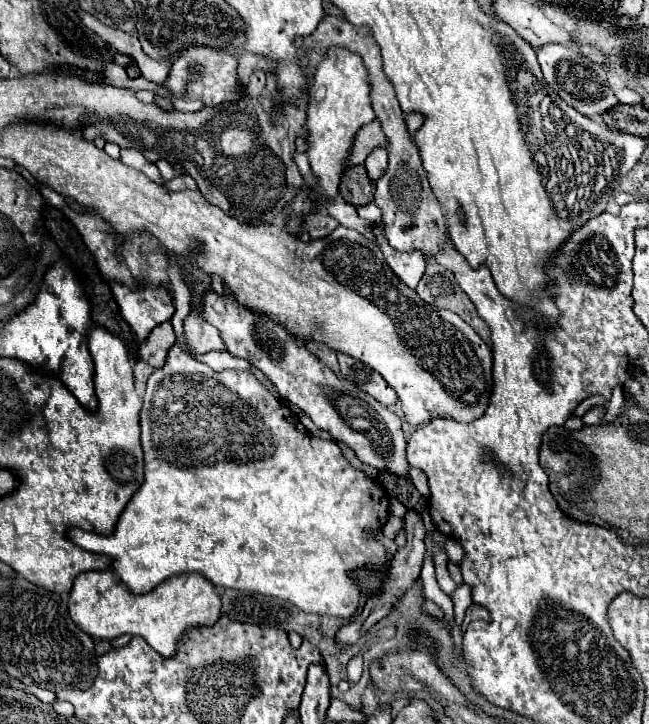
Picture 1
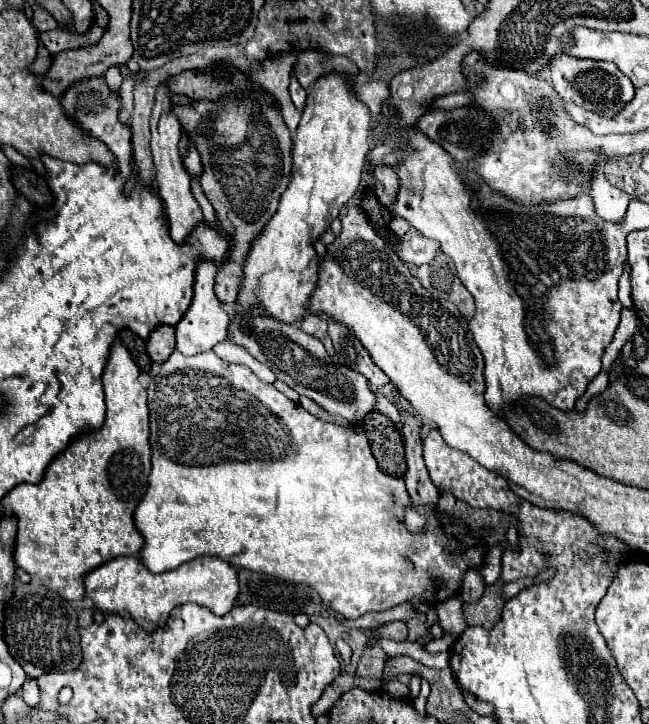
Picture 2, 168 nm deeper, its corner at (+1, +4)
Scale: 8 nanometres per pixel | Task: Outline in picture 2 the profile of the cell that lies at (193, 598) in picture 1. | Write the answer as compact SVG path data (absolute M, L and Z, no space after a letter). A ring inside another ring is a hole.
M119 556L87 574L85 594L91 596L95 608L99 608L101 612L117 612L121 616L133 618L141 628L151 632L167 622L175 606L185 602L207 606L217 616L227 614L239 594L239 576L229 562L213 556L199 556L175 570L161 574L149 572L139 556Z

